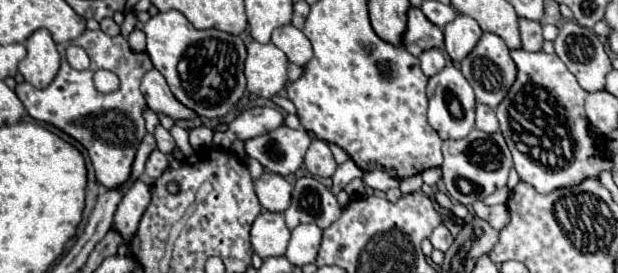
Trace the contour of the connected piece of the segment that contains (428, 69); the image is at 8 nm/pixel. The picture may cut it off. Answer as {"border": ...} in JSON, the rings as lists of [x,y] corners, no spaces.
{"border":[[[429,49],[429,51],[421,53],[419,61],[421,61],[421,69],[423,69],[423,73],[427,77],[433,77],[435,73],[439,73],[447,63],[447,59],[445,59],[441,49]]]}

